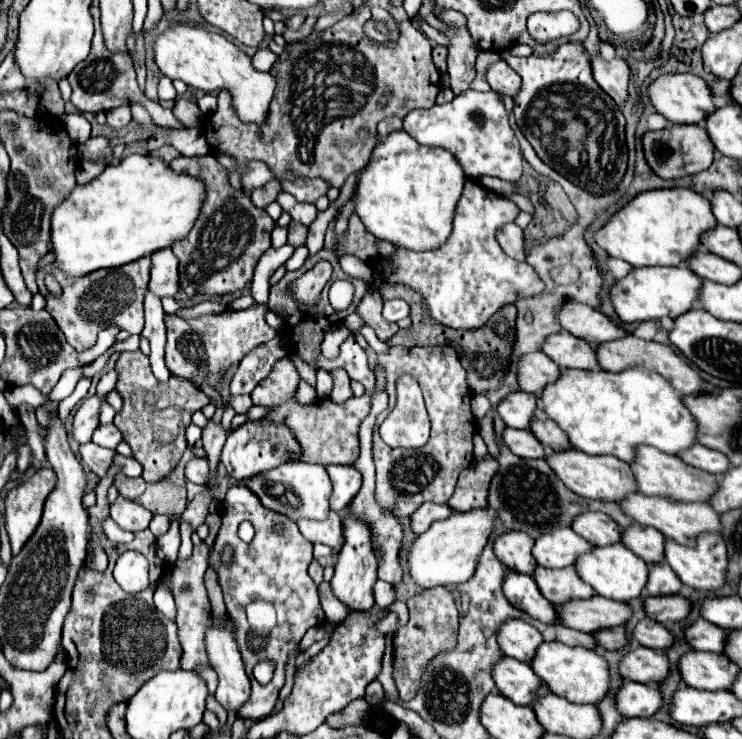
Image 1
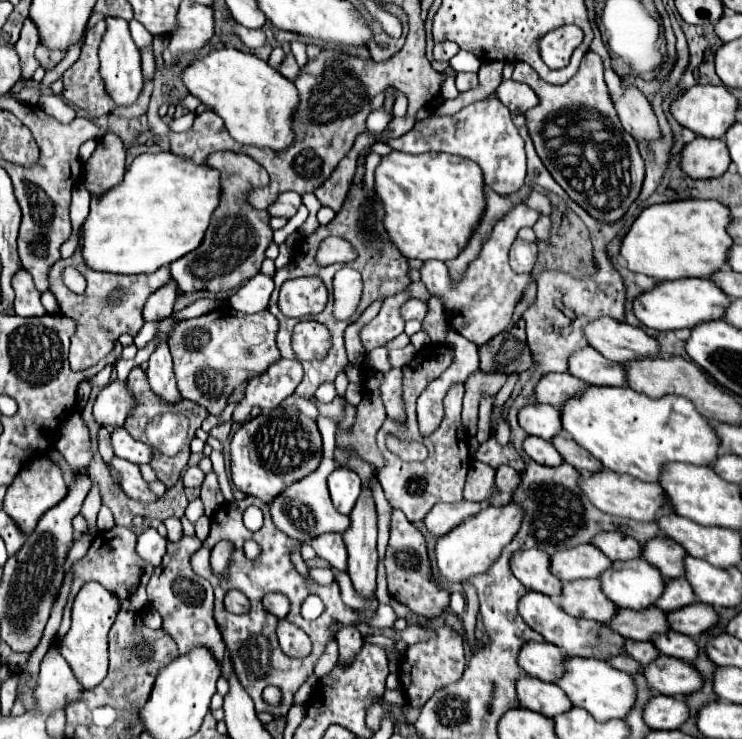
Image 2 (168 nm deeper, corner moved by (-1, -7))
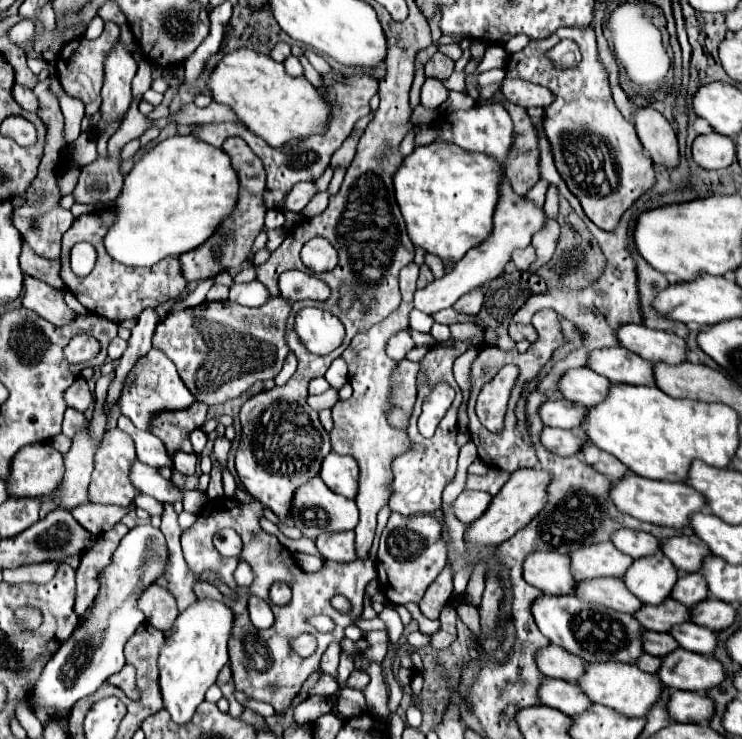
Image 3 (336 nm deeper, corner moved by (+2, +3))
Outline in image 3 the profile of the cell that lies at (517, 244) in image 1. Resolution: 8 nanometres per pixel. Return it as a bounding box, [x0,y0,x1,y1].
[513,247,537,271]

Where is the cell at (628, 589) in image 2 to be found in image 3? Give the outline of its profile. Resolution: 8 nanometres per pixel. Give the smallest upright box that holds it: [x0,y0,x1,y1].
[623,551,679,605]

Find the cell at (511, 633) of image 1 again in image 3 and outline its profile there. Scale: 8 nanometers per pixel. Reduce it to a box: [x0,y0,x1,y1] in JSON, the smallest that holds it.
[537,645,587,681]

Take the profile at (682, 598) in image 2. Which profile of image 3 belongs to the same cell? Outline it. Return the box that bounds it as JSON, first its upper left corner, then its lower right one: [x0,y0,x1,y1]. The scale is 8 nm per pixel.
[671,573,709,607]

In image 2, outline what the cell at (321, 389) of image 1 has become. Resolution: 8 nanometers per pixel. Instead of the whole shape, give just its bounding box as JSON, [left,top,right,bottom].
[314,383,336,403]

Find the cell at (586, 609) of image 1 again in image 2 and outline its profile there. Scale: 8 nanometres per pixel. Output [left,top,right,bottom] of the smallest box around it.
[606,607,668,641]

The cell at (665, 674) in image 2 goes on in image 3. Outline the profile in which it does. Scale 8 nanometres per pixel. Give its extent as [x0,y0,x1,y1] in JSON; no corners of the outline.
[657,647,725,693]

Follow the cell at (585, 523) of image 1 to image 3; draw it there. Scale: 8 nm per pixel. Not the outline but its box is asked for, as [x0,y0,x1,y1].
[611,529,661,559]

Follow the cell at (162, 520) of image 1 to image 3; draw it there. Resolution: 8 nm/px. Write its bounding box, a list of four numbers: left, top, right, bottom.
[35,525,169,709]

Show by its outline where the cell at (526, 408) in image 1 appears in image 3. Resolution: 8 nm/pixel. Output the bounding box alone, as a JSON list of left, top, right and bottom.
[541,399,587,429]

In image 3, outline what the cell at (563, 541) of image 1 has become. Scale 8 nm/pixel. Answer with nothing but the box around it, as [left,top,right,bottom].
[571,543,633,581]

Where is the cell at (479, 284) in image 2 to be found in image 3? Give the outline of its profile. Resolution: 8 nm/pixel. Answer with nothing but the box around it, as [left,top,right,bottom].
[527,179,549,205]

